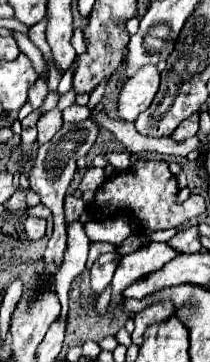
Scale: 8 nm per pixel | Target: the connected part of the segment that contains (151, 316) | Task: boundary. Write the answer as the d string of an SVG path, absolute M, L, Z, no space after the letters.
M168 301L154 303L154 305L150 305L150 307L142 309L142 311L138 311L138 313L134 315L136 329L132 331L132 341L134 341L136 345L140 345L140 343L142 343L142 335L144 335L144 331L146 331L146 327L148 327L148 325L152 325L152 323L164 321L164 319L168 319L170 315L174 315L174 307L172 307L172 303L168 303Z

